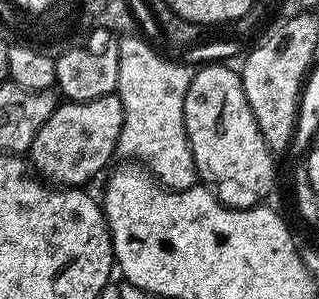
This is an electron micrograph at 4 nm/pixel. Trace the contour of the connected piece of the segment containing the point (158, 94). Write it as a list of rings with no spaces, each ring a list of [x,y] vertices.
[[[139,37],[118,40],[119,81],[116,94],[124,109],[123,129],[117,142],[117,155],[140,163],[166,190],[186,191],[199,181],[187,137],[183,102],[193,80],[191,67],[165,61]]]

